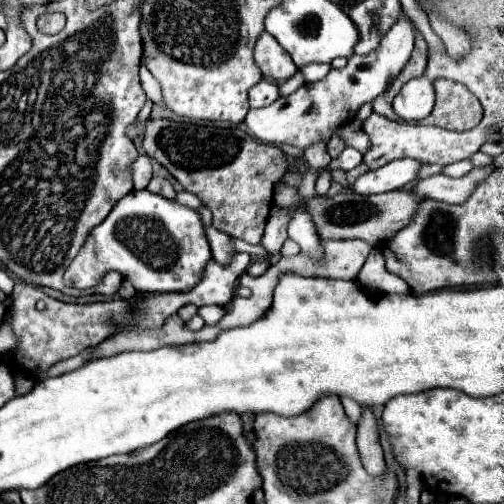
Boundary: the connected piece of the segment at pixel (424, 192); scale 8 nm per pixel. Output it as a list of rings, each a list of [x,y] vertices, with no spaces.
[[[493,164],[487,167],[477,167],[465,177],[453,179],[447,175],[433,175],[427,179],[421,179],[415,187],[413,193],[419,195],[421,199],[435,199],[435,201],[445,201],[445,203],[461,203],[467,199],[467,195],[475,189],[475,183],[481,183],[495,167]]]

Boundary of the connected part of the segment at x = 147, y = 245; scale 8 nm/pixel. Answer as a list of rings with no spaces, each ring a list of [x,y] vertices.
[[[141,189],[125,195],[111,215],[91,231],[63,279],[69,287],[87,289],[99,283],[107,271],[119,271],[137,291],[187,291],[201,279],[209,259],[211,249],[197,211]]]

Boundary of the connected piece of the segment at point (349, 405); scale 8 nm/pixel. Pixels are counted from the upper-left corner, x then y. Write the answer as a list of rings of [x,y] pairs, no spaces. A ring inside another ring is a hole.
[[[341,399],[341,403],[343,403],[345,413],[349,415],[351,423],[353,423],[353,425],[357,425],[357,423],[359,423],[359,419],[361,419],[361,407],[359,407],[359,403],[355,403],[353,399]]]

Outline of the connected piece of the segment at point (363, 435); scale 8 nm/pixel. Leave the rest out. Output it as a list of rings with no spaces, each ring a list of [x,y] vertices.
[[[369,407],[363,409],[363,419],[357,427],[357,447],[363,461],[363,467],[369,475],[379,477],[385,475],[387,465],[383,461],[383,451],[379,445],[379,433],[377,433],[377,421]]]

